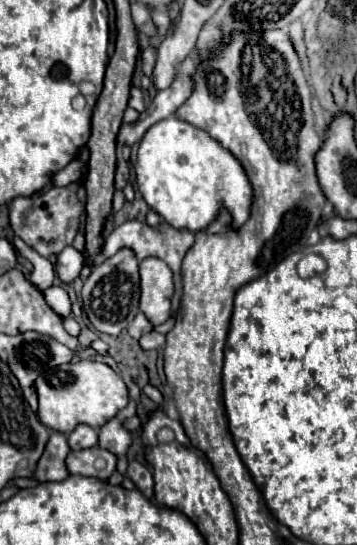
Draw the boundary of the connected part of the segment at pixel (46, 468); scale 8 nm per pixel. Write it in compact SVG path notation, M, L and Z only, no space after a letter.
M51 431L49 443L45 445L45 451L41 459L37 461L37 467L31 475L31 479L45 483L45 481L63 481L67 479L69 471L65 467L65 457L69 453L67 437L59 431Z

